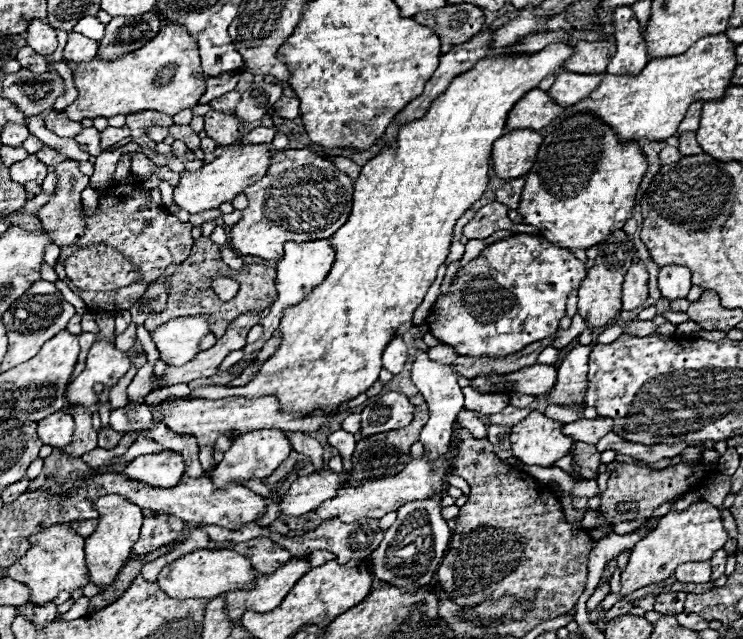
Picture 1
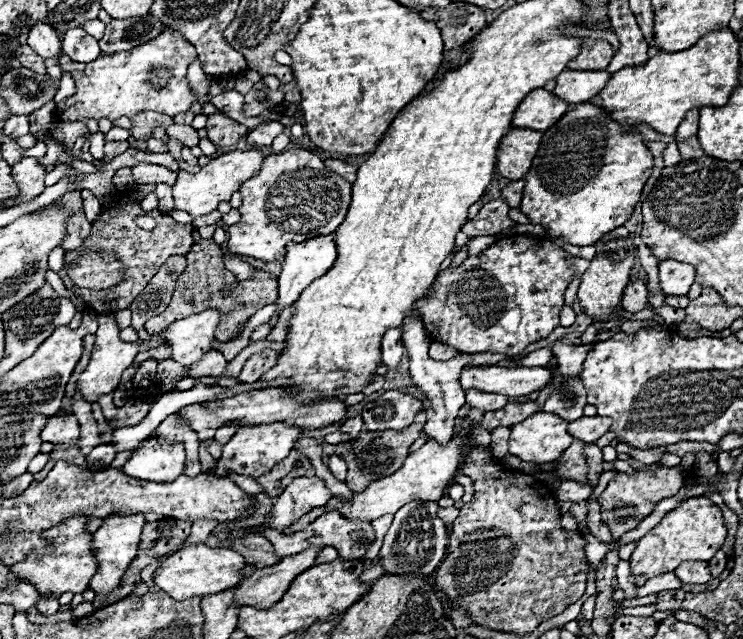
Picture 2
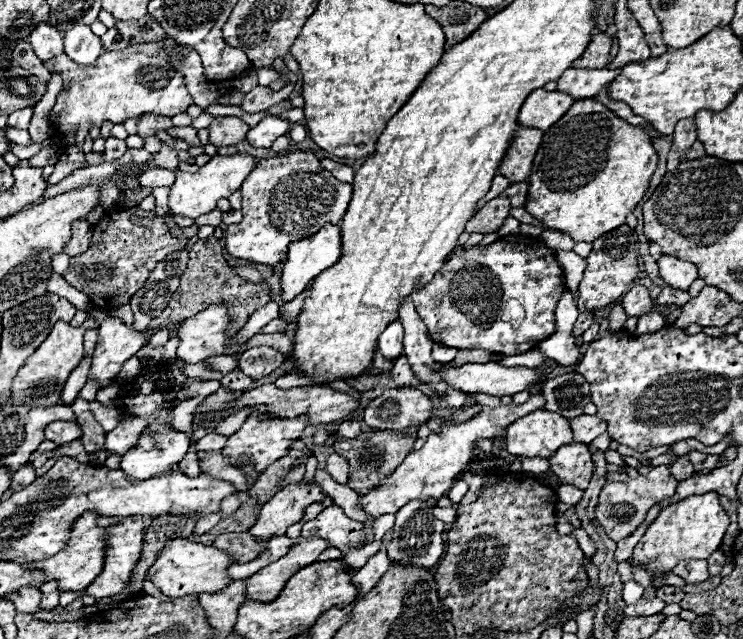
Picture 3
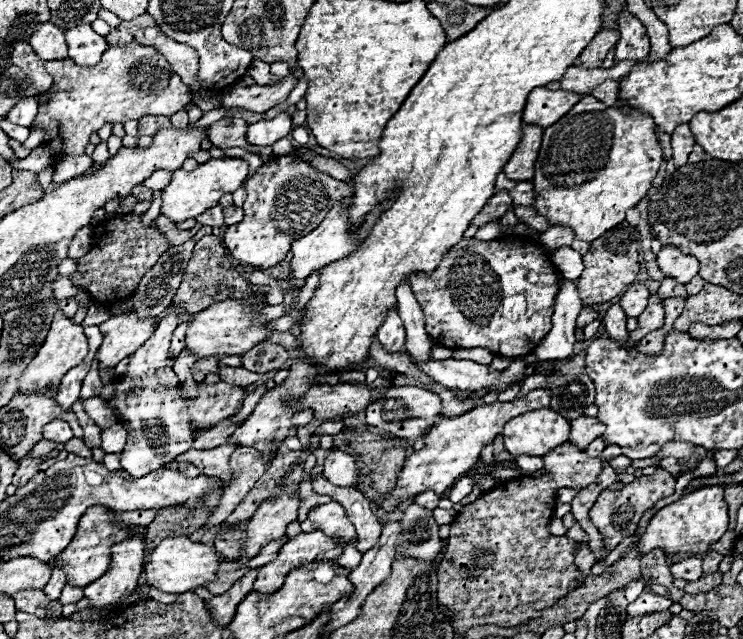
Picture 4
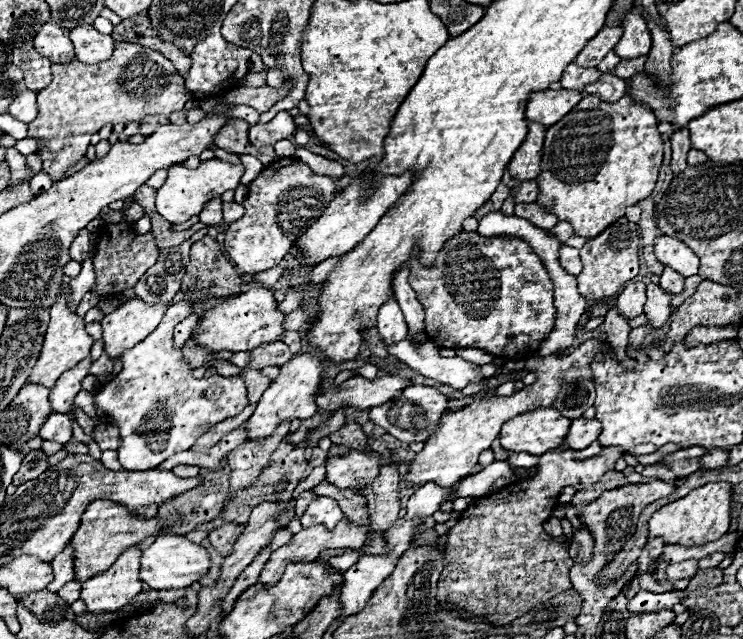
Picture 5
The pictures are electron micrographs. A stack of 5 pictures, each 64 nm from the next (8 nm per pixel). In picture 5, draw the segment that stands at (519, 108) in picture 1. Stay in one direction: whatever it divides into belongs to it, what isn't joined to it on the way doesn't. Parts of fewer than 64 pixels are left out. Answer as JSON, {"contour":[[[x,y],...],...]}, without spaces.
{"contour":[[[540,90],[540,92],[534,92],[528,100],[526,118],[530,122],[540,122],[544,126],[552,126],[560,118],[564,118],[564,114],[568,114],[568,110],[572,110],[582,98],[584,98],[584,94],[580,90],[560,90],[560,92]]]}

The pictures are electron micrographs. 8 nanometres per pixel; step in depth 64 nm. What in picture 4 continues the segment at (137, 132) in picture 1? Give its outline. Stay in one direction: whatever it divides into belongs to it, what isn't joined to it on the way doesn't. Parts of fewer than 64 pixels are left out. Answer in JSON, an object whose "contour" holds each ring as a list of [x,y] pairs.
{"contour":[[[144,116],[138,120],[138,134],[140,136],[152,136],[160,128],[168,128],[170,118],[166,116]]]}

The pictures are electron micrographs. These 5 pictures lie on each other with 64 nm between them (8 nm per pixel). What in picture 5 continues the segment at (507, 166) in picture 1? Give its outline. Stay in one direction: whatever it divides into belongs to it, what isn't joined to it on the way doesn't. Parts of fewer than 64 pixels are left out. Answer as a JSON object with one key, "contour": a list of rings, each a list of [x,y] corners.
{"contour":[[[536,122],[528,124],[528,136],[524,144],[514,152],[512,160],[508,162],[508,172],[512,178],[524,182],[524,180],[534,180],[540,174],[544,136],[546,136],[546,126]]]}

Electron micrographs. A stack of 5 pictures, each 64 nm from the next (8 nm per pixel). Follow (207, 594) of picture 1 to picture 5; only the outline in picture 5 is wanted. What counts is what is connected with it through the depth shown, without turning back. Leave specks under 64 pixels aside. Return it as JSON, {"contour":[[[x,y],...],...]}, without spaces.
{"contour":[[[160,534],[152,544],[142,550],[140,560],[140,580],[154,590],[178,590],[186,588],[204,576],[210,568],[210,556],[204,546],[190,542],[186,536]]]}

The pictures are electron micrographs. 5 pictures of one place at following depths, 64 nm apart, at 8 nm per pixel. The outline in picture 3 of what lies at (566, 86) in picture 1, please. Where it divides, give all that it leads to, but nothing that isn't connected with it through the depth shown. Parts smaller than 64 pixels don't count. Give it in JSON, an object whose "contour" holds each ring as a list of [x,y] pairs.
{"contour":[[[568,68],[560,78],[558,78],[558,90],[570,94],[576,100],[582,98],[594,98],[600,88],[608,82],[612,82],[622,68],[616,70],[608,70],[608,68],[600,68],[600,70],[576,70],[576,68]]]}

